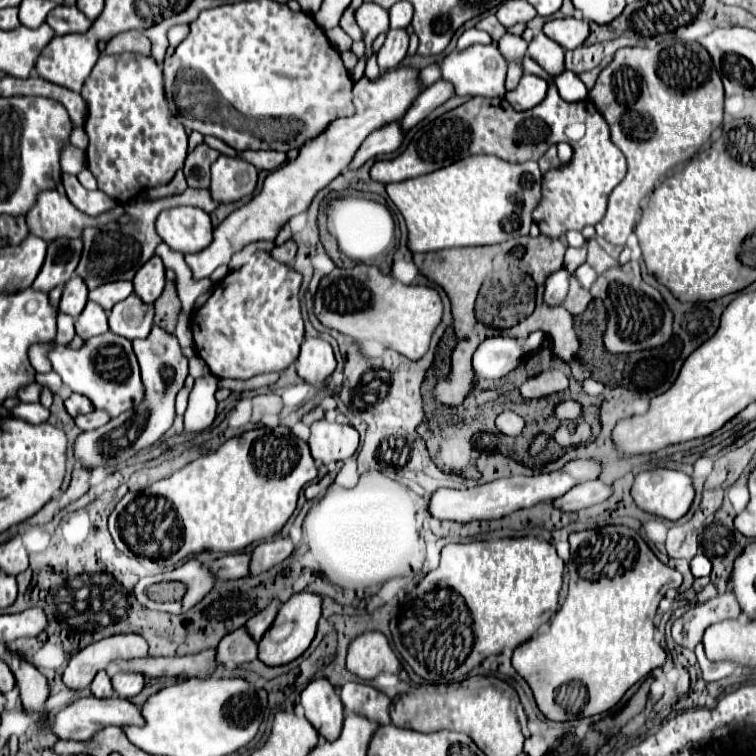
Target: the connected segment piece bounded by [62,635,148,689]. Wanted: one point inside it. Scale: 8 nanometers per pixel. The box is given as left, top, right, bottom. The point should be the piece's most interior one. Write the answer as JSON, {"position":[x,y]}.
{"position":[85,664]}

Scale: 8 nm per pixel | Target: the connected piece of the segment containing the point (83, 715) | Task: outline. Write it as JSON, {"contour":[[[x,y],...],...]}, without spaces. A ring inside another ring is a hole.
{"contour":[[[82,697],[76,699],[72,705],[64,707],[52,723],[52,733],[58,739],[72,739],[72,741],[88,741],[96,731],[100,731],[102,727],[108,725],[140,725],[144,723],[144,719],[140,719],[140,709],[136,705],[132,705],[128,699],[96,699],[96,697]]]}

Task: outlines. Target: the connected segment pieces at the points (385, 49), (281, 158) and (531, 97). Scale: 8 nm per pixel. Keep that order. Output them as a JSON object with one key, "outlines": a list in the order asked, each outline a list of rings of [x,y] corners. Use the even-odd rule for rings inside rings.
{"outlines":[[[[404,29],[388,31],[382,49],[376,53],[378,67],[382,71],[396,69],[402,63],[402,59],[406,57],[406,49],[408,49],[408,35],[406,35],[406,31]]],[[[242,151],[242,157],[256,169],[266,169],[266,171],[274,171],[276,167],[286,163],[286,153],[280,151]]],[[[526,73],[520,85],[514,91],[506,93],[506,99],[516,111],[528,111],[538,103],[542,103],[546,93],[548,93],[548,83],[536,75]]]]}

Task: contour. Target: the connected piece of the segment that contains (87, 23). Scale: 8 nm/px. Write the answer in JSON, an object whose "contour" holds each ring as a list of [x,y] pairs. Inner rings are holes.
{"contour":[[[56,7],[48,13],[48,25],[56,31],[56,35],[68,33],[86,33],[92,27],[92,21],[78,7]]]}

